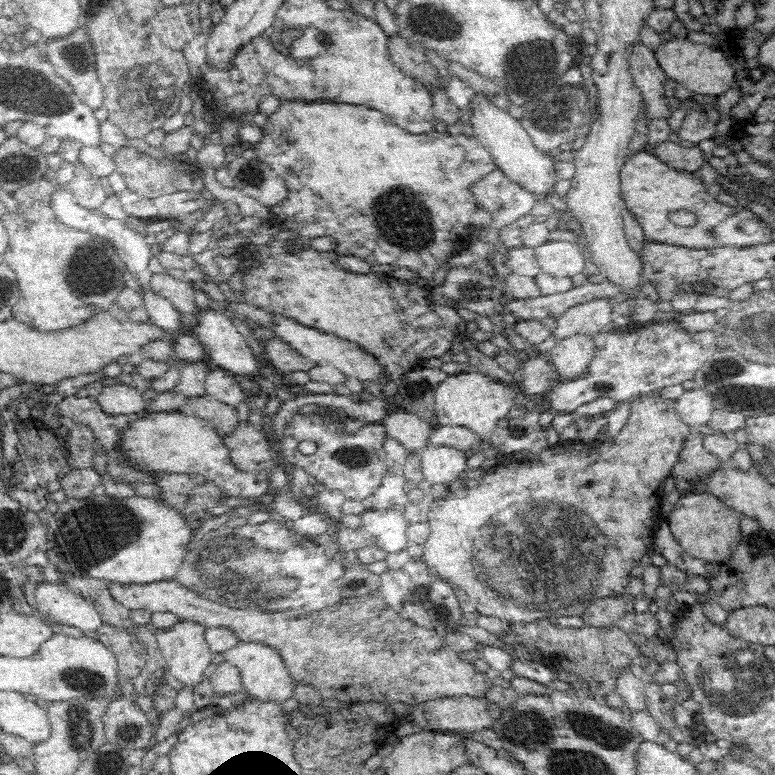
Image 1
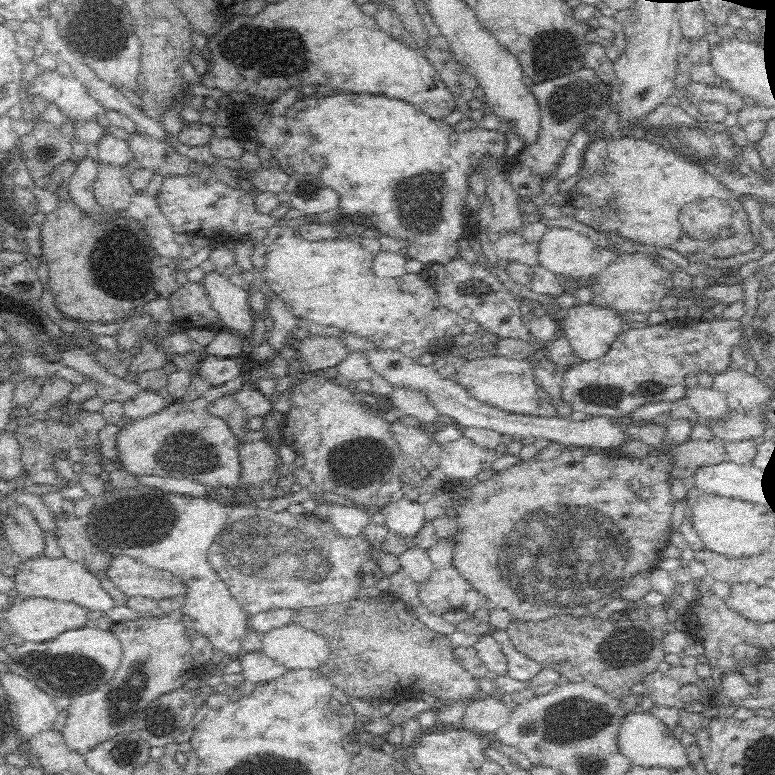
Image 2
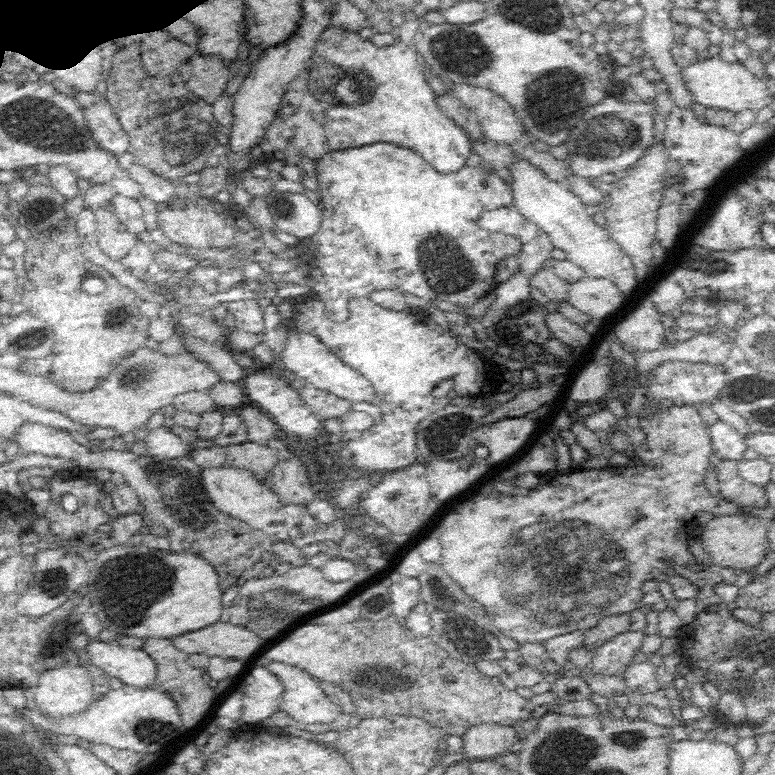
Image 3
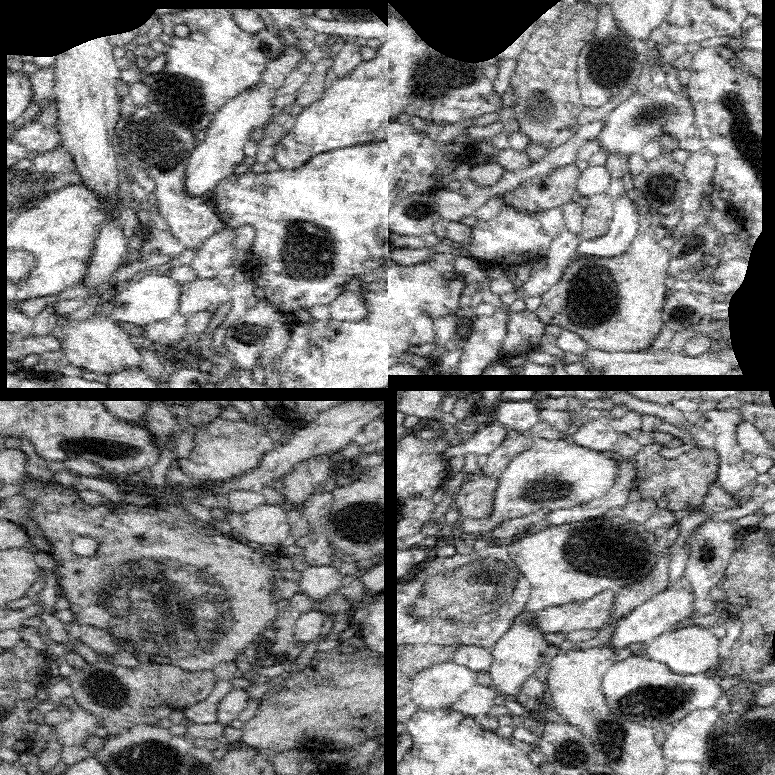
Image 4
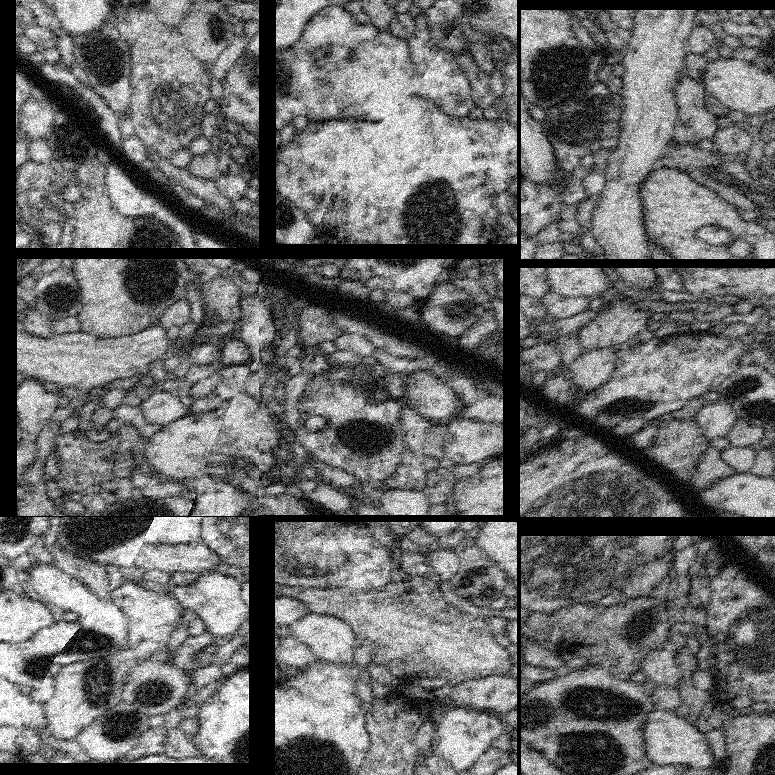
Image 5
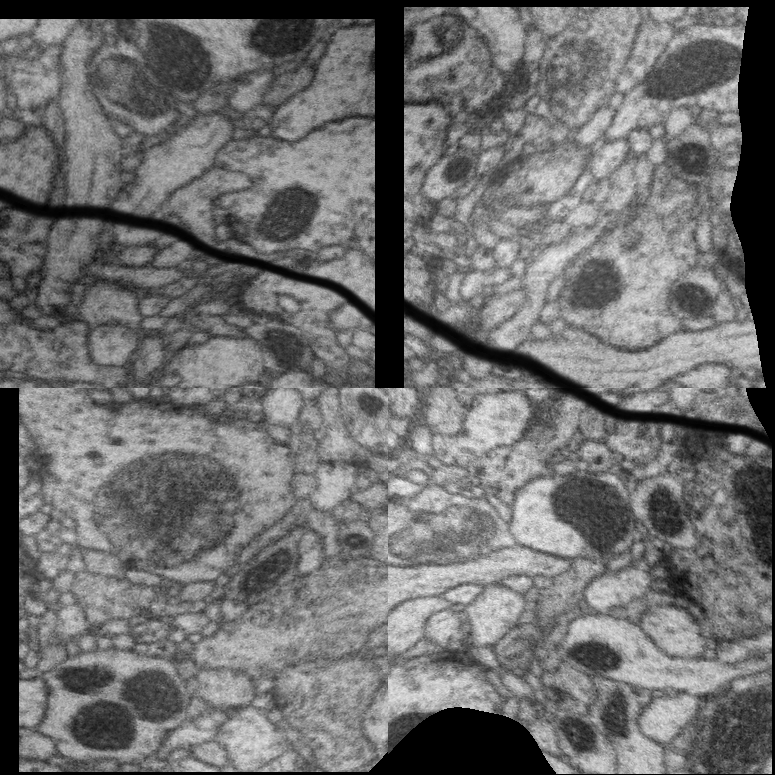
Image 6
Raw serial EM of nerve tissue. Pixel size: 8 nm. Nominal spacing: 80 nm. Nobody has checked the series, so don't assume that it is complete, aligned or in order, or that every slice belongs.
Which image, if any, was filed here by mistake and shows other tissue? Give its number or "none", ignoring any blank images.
none

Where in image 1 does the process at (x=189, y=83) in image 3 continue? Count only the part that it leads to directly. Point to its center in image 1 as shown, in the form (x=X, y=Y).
(x=177, y=27)

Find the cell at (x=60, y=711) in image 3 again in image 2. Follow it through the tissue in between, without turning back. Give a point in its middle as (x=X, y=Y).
(x=37, y=620)

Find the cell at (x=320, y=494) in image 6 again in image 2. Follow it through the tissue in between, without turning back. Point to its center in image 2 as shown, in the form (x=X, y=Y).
(x=406, y=518)

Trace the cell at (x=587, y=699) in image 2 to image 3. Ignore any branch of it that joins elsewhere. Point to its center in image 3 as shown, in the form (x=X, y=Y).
(x=604, y=768)

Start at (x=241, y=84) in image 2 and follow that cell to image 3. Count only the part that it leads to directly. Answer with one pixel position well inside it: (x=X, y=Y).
(x=405, y=112)

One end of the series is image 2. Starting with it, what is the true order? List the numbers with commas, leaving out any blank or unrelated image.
2, 4, 5, 1, 6, 3

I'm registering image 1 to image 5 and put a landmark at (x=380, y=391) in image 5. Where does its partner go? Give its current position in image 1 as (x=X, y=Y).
(x=360, y=416)

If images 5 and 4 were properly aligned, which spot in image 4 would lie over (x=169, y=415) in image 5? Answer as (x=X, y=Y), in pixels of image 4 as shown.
(x=586, y=442)

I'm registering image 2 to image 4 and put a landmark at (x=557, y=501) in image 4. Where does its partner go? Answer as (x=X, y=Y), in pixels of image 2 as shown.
(x=180, y=469)

